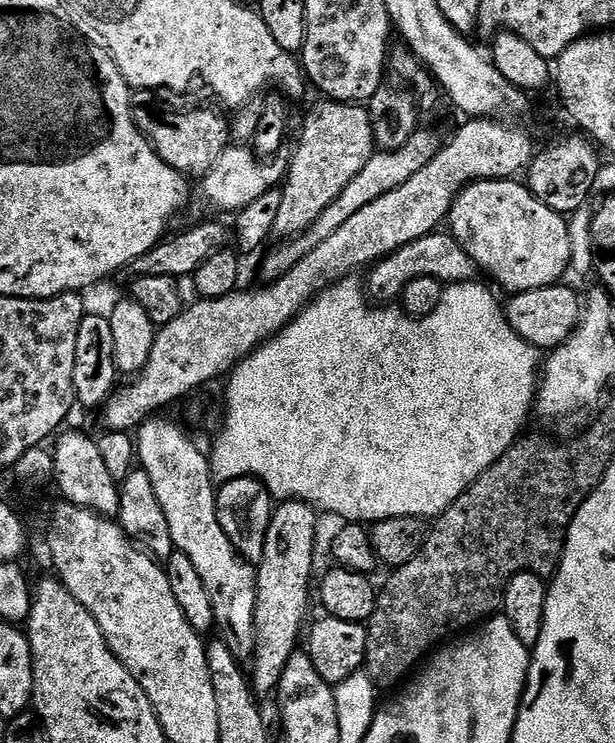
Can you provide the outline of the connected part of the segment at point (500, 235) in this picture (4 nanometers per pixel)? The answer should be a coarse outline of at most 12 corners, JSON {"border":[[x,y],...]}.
{"border":[[475,180],[452,236],[515,294],[561,279],[570,224],[523,181]]}

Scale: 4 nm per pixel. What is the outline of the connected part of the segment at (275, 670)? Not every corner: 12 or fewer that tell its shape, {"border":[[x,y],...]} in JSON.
{"border":[[277,503],[256,574],[254,684],[297,655],[317,509]]}

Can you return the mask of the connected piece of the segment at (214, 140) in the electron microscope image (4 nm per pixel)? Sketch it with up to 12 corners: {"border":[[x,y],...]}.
{"border":[[133,107],[156,153],[185,178],[205,177],[230,145],[208,108],[159,116]]}

